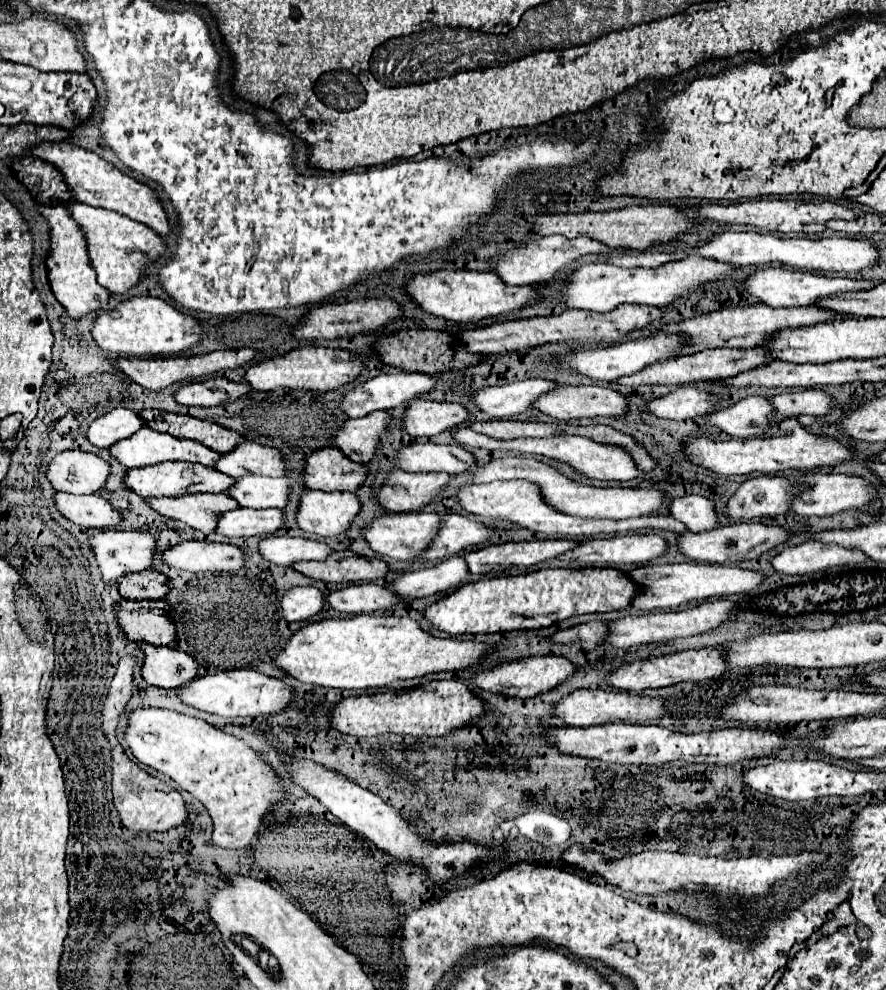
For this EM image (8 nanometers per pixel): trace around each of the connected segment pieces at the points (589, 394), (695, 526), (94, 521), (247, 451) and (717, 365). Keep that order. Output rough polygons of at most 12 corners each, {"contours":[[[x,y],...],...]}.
{"contours":[[[559,386],[533,408],[557,420],[621,416],[605,386]],[[681,496],[669,514],[691,532],[717,528],[713,502],[703,496]],[[57,492],[53,504],[61,516],[85,528],[123,522],[99,494]],[[239,442],[215,468],[227,476],[285,476],[275,448]],[[763,348],[667,358],[617,384],[683,386],[767,364]]]}

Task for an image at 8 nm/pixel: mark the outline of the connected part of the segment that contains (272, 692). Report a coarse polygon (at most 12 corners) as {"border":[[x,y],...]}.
{"border":[[219,670],[179,688],[217,716],[267,716],[291,688],[255,670]]}

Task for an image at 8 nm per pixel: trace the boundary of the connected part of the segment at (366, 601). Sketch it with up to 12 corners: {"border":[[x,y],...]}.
{"border":[[351,584],[329,592],[331,608],[369,614],[407,602],[377,584]]}

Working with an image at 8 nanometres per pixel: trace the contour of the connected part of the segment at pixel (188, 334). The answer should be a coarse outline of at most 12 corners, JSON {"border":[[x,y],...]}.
{"border":[[153,296],[101,312],[91,336],[111,354],[193,348],[203,328]]}

